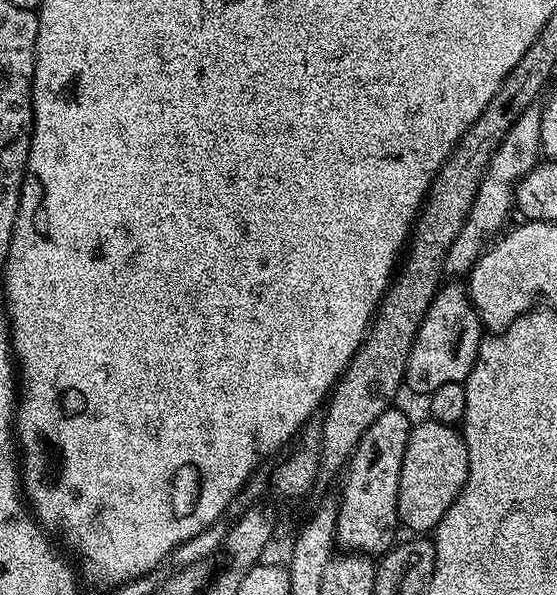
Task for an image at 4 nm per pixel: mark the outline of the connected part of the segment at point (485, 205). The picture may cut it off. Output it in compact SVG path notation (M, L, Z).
M533 107L527 109L519 117L514 123L514 127L510 127L506 139L502 139L498 151L494 151L494 155L486 167L484 178L478 187L478 195L470 207L470 215L466 219L462 231L458 231L454 243L450 243L450 251L446 251L444 272L449 278L460 279L467 275L489 242L509 224L509 222L507 223L508 216L514 213L516 184L537 165L541 157L540 109Z

